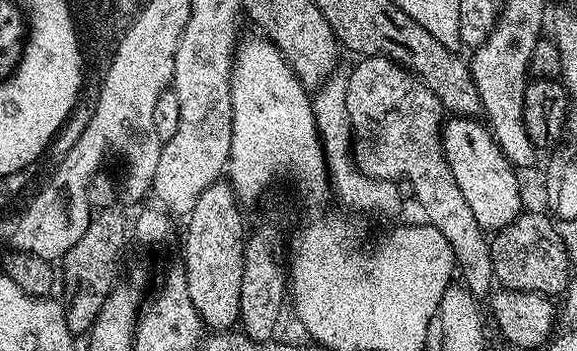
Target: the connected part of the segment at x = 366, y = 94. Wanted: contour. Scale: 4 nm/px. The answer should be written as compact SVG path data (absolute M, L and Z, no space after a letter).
M384 55L363 56L347 76L346 95L353 133L353 158L371 178L403 177L414 184L422 213L454 248L466 292L479 303L489 302L495 288L494 268L487 234L476 223L442 150L442 126L446 110L427 84L408 69Z

